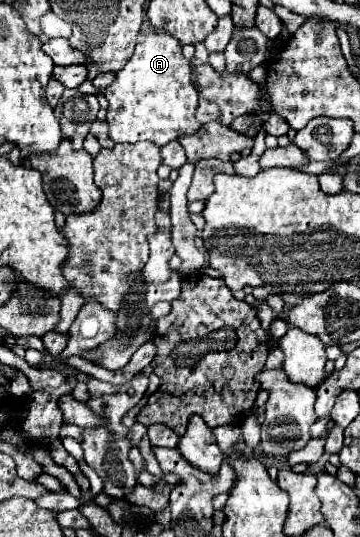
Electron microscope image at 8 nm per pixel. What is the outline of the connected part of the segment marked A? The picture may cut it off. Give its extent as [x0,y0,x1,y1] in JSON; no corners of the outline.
[103,33,201,147]

